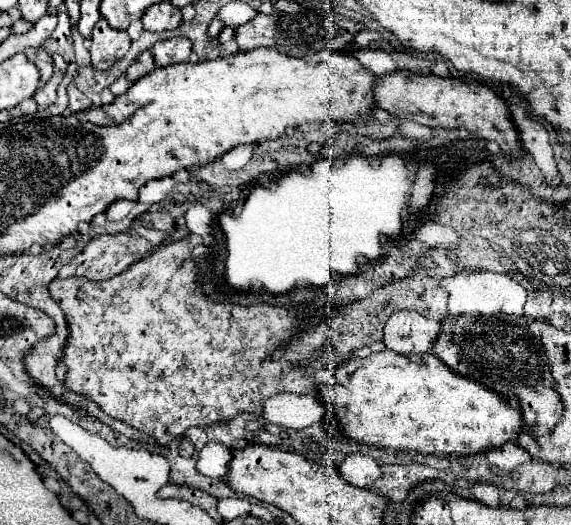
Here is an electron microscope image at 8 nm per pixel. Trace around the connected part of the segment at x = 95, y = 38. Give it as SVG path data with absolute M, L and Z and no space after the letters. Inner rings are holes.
M99 19L91 35L93 67L99 71L107 71L117 59L121 59L129 51L129 47L131 47L131 39L127 31L113 29L105 19Z

